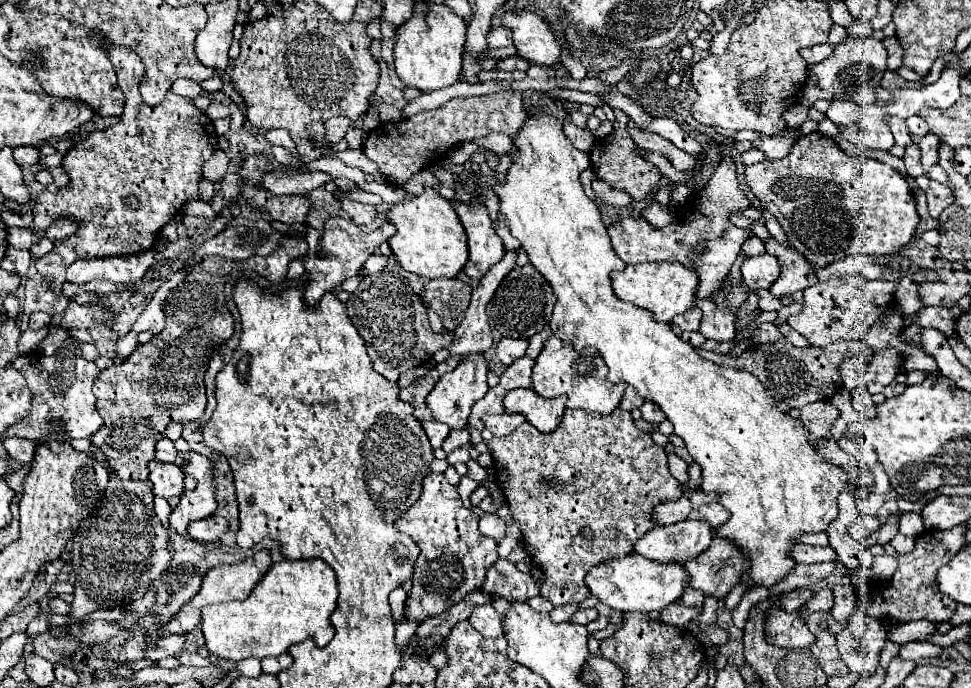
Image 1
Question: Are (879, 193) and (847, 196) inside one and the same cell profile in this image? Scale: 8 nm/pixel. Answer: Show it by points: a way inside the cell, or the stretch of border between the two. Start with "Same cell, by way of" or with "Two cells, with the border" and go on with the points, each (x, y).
Same cell, by way of (864, 187)

